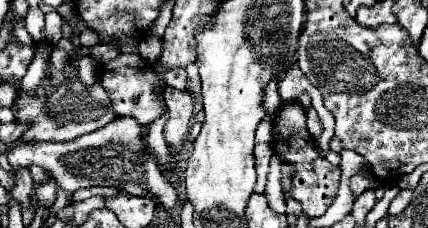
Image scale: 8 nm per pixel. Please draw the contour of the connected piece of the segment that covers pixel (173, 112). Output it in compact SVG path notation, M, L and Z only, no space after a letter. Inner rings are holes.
M171 86L163 92L167 108L169 108L169 120L165 124L165 140L173 144L175 150L183 146L183 140L189 132L191 118L193 118L193 98L189 92L175 90Z

